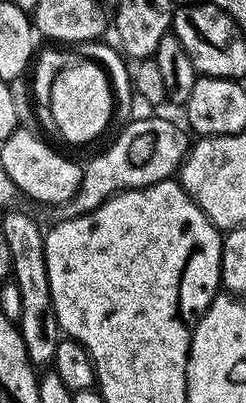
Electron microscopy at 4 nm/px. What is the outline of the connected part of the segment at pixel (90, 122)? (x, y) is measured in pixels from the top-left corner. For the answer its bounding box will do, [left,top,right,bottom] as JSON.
[50,60,112,145]

